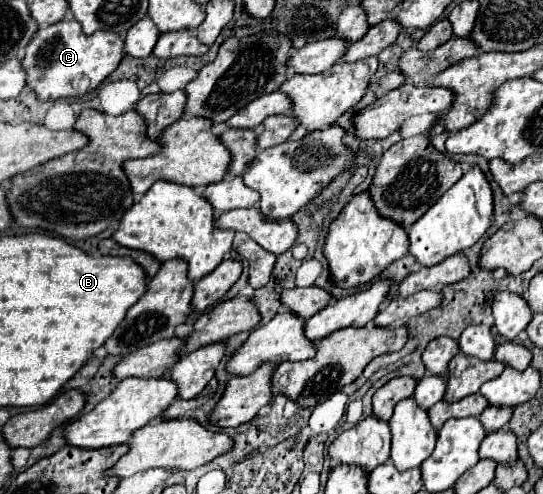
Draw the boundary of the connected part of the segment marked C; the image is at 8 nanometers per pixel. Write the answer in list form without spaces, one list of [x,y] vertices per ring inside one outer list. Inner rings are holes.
[[[65,18],[53,26],[39,28],[37,36],[27,46],[23,68],[27,72],[27,86],[39,96],[39,100],[81,98],[93,92],[121,62],[123,40],[119,34],[103,30],[85,36],[81,24],[73,18]]]

